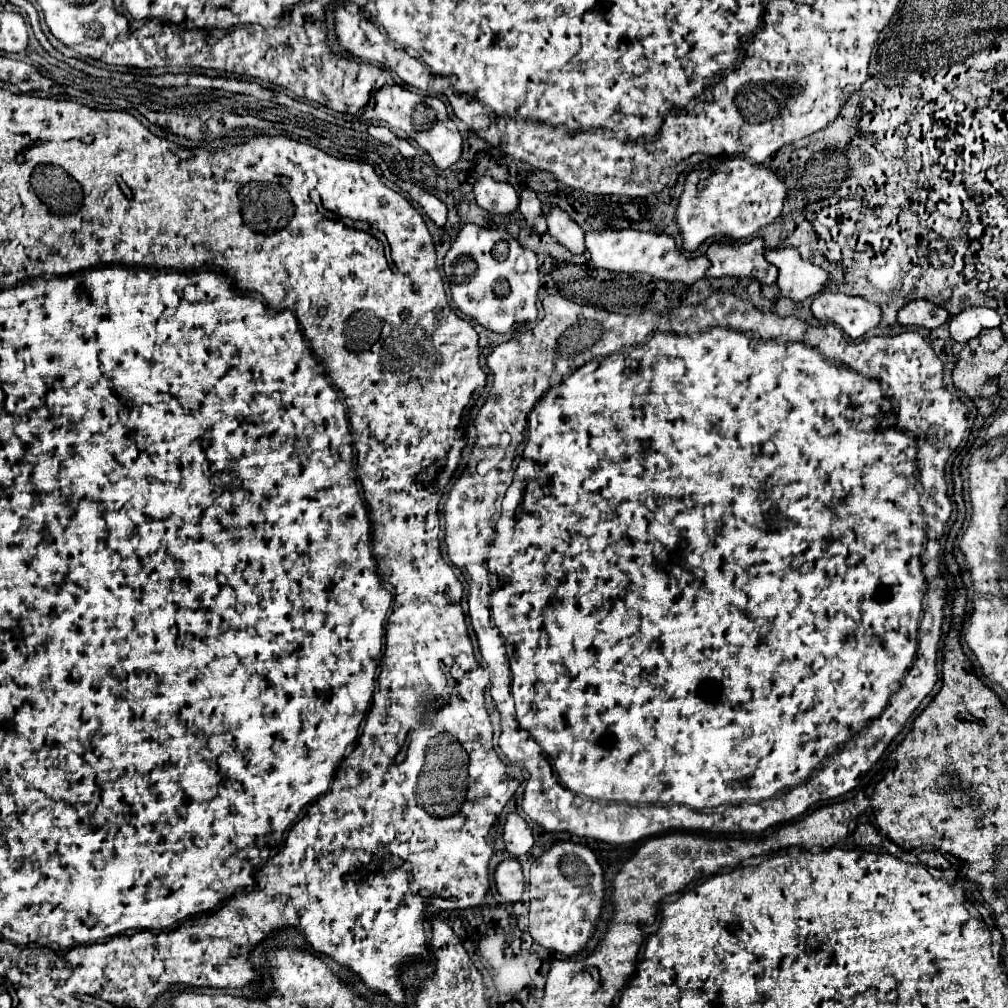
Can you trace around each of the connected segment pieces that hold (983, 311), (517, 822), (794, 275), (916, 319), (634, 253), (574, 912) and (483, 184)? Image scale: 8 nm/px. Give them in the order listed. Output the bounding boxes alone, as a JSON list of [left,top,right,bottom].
[[949,307,1001,343],[503,813,533,857],[765,247,829,301],[899,299,949,329],[585,229,711,283],[529,841,605,957],[473,177,519,213]]

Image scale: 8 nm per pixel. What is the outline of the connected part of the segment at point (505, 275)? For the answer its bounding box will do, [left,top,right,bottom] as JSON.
[443,225,541,333]

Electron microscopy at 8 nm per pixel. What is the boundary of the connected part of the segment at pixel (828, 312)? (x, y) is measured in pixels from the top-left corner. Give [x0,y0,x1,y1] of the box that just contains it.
[811,293,881,339]

